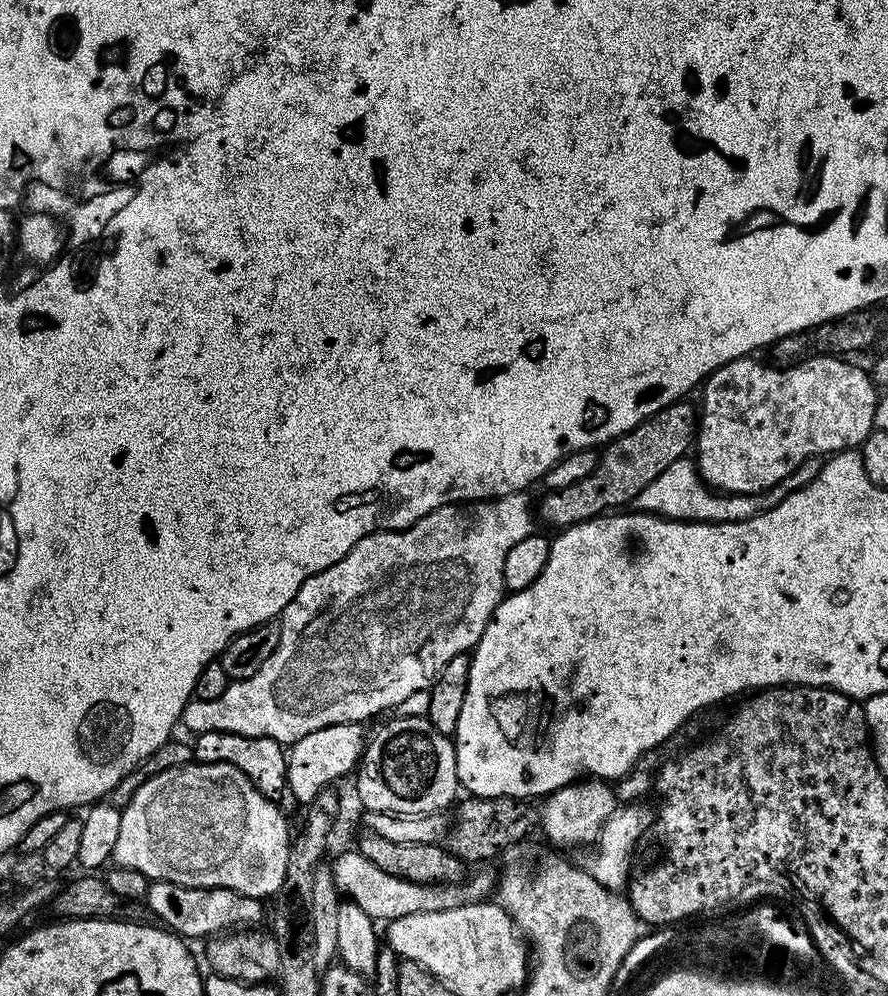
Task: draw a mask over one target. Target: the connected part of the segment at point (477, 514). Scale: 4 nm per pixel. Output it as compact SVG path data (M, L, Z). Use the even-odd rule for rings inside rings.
M511 492L508 496L497 496L494 500L444 504L441 508L436 508L430 514L426 514L422 519L414 521L408 528L377 530L364 536L344 557L338 562L334 562L334 566L330 566L326 570L306 578L306 582L302 582L298 594L294 594L292 601L284 607L284 611L278 617L280 641L274 654L270 654L270 658L266 658L266 662L262 662L262 670L258 670L258 674L254 674L254 678L229 683L226 694L222 694L222 698L189 700L184 708L183 727L188 727L192 734L233 732L243 736L268 736L279 744L291 746L296 740L304 738L311 731L322 730L323 727L329 727L332 724L367 722L366 720L371 716L378 715L383 708L394 710L398 706L398 702L406 702L406 698L410 698L410 694L418 694L418 690L431 689L438 674L442 674L446 662L450 662L450 658L458 658L475 649L490 622L492 611L506 595L502 578L502 562L516 543L522 542L522 538L531 536L534 532L534 528L532 528L534 504L533 501L531 504L526 497L524 492Z

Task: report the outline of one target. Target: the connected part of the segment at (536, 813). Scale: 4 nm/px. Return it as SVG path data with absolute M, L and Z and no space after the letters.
M469 795L464 799L468 800L461 799L455 805L456 817L451 817L446 847L469 865L476 864L479 860L492 860L499 852L514 847L519 840L524 840L531 834L532 827L537 827L540 818L540 808L532 805L535 803L528 798Z

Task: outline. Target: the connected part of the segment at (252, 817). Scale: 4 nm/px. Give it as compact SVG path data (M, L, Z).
M193 762L182 766L174 766L170 770L162 770L151 776L142 786L142 790L138 790L138 794L134 794L132 801L122 810L122 827L120 827L118 833L118 842L114 845L111 863L117 868L138 870L143 876L148 877L149 881L165 880L166 882L181 884L187 888L225 888L226 890L234 890L243 896L255 896L257 898L272 895L272 897L275 897L277 895L275 892L279 888L281 891L285 887L288 878L288 863L290 862L290 850L294 839L293 833L288 833L287 818L280 813L280 808L276 804L279 803L263 796L254 786L254 782L250 782L250 778L246 778L246 774L242 774L242 770L238 770L238 766L233 764L227 764L226 762L206 762L205 764Z

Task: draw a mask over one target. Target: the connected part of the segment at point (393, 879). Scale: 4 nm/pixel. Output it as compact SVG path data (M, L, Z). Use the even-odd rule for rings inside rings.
M359 850L342 853L330 864L330 871L337 889L351 903L362 906L362 910L366 910L373 922L391 922L419 912L441 912L462 907L463 904L475 904L477 901L487 901L494 892L493 877L491 880L484 872L477 876L469 875L458 884L419 884L413 880L398 878L394 874L386 874L386 870L378 870L378 866L374 866L374 862L370 862L370 858L366 858Z

